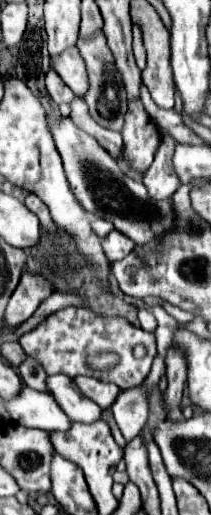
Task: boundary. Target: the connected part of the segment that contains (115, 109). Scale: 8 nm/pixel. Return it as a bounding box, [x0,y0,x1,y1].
[77,34,127,132]

